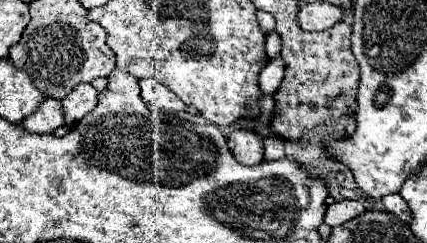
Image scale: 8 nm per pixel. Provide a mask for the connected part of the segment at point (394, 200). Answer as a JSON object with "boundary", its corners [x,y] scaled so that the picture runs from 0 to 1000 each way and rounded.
{"boundary":[[[902,802],[897,819],[897,844],[902,844],[902,868],[911,868],[911,877],[925,877],[925,893],[934,893],[939,909],[948,909],[948,918],[963,918],[963,860],[958,860],[958,844],[944,827],[944,811],[939,802]]]}

